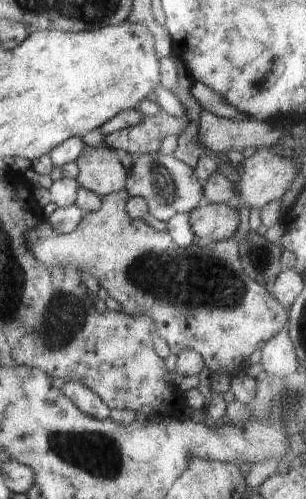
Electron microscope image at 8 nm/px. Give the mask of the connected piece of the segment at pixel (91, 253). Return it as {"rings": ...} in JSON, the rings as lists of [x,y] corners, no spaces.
{"rings":[[[125,189],[101,197],[101,208],[86,213],[79,226],[65,235],[53,232],[46,221],[39,222],[33,230],[27,232],[27,248],[35,260],[47,268],[69,272],[74,268],[74,271],[79,270],[83,276],[91,274],[127,314],[139,312],[144,305],[155,322],[156,335],[165,340],[175,356],[187,348],[197,352],[203,358],[205,367],[213,373],[225,370],[227,375],[235,374],[239,366],[245,370],[255,359],[257,346],[261,342],[267,342],[279,332],[288,330],[287,309],[275,298],[271,300],[271,294],[243,272],[239,264],[238,245],[233,237],[211,242],[208,248],[201,248],[194,243],[187,248],[179,248],[169,236],[168,230],[156,231],[147,224],[145,218],[131,220],[125,214],[125,204],[129,198]]]}

